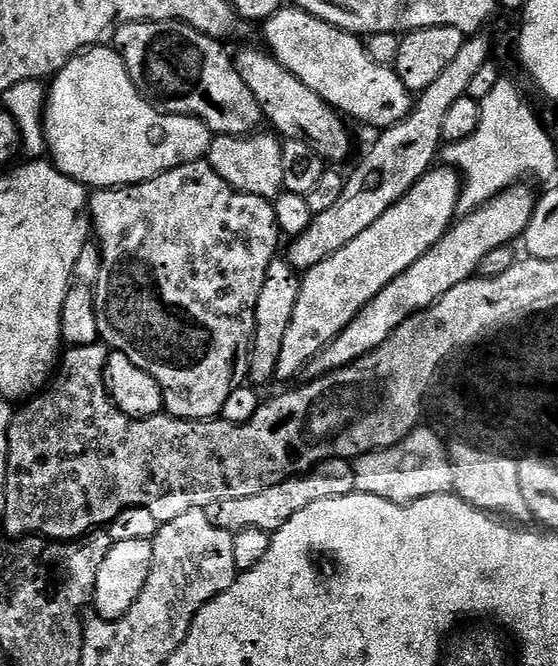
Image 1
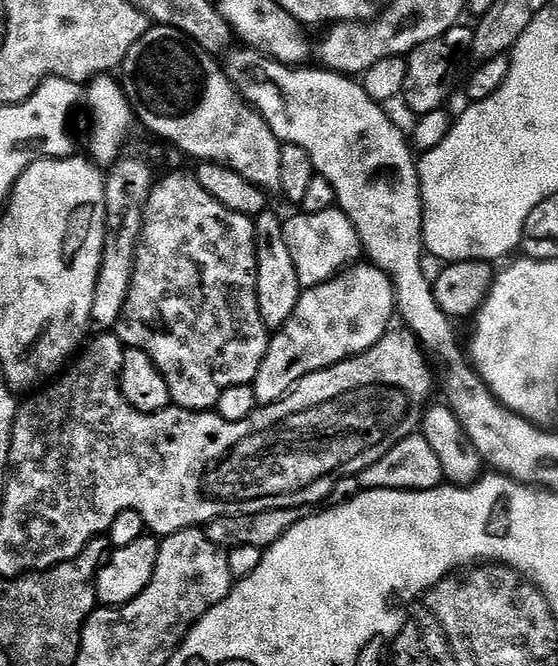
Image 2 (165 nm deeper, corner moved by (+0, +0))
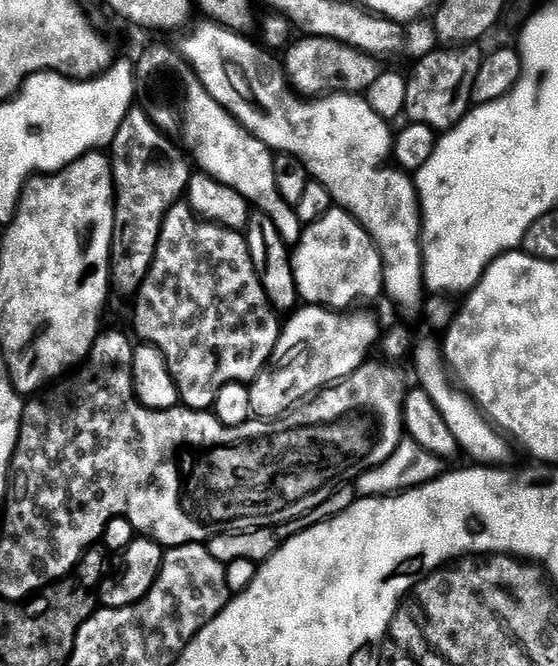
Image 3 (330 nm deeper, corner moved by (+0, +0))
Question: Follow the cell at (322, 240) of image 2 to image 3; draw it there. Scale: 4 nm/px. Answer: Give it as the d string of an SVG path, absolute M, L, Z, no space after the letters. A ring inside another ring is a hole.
M333 206L322 218L307 225L300 233L300 241L294 245L291 253L296 295L305 305L319 306L333 310L348 310L359 300L372 300L384 292L384 267L382 254L376 241L360 223L339 206Z

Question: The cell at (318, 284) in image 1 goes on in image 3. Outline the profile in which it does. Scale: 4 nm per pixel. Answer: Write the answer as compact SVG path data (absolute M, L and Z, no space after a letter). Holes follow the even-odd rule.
M300 306L283 321L267 368L251 381L248 390L257 417L275 418L291 412L365 364L368 350L377 343L380 328L374 317L356 311L360 310Z

